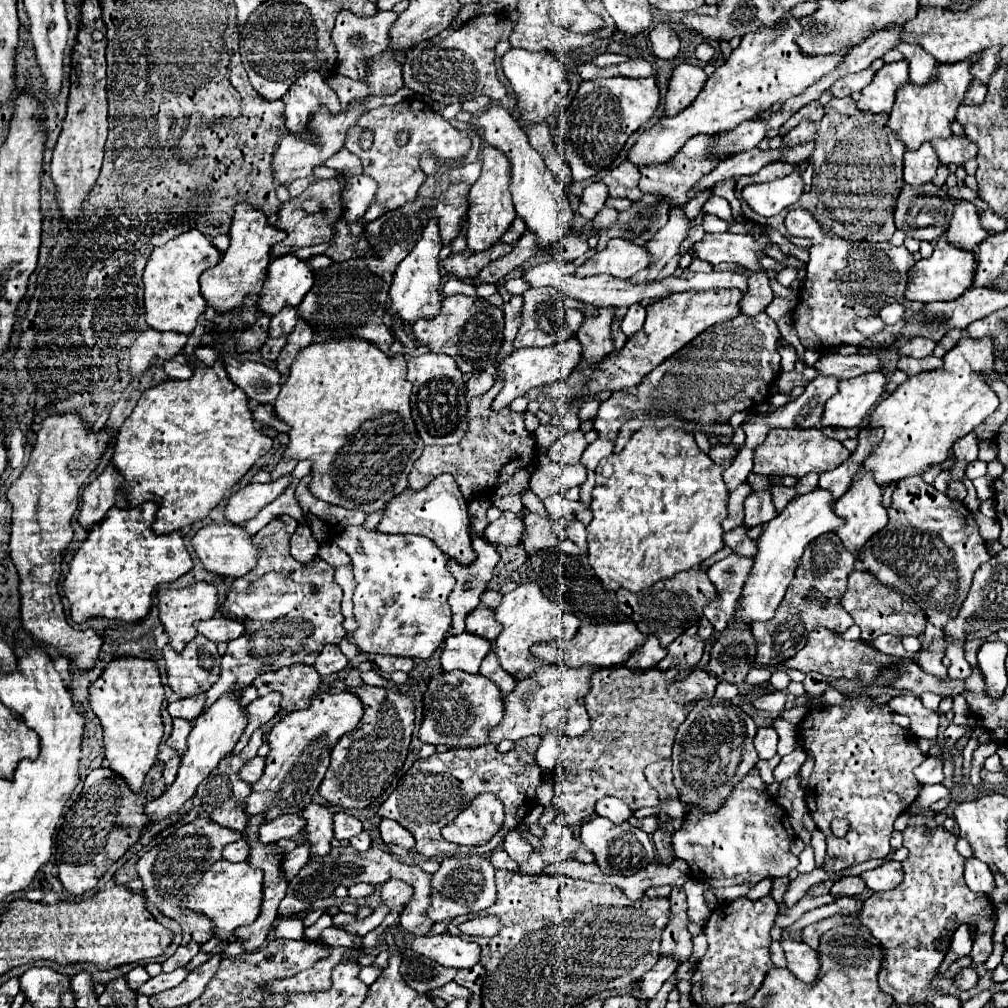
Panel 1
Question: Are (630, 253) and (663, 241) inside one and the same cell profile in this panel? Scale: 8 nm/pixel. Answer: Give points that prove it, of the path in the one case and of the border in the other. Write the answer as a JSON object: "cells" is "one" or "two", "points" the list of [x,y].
{"cells":"two","points":[[629,279],[640,270],[647,268],[652,261],[653,256],[645,245]]}

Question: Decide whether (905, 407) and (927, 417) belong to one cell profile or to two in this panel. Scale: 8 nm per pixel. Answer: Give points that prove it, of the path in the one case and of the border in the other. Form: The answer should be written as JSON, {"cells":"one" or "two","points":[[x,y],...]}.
{"cells":"one","points":[[915,414]]}

